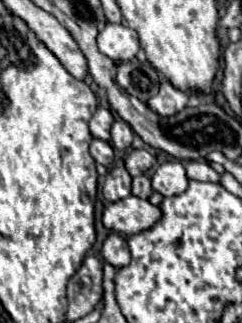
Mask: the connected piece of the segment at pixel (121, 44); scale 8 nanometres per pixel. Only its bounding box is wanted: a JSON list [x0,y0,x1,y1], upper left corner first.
[97,24,139,62]

